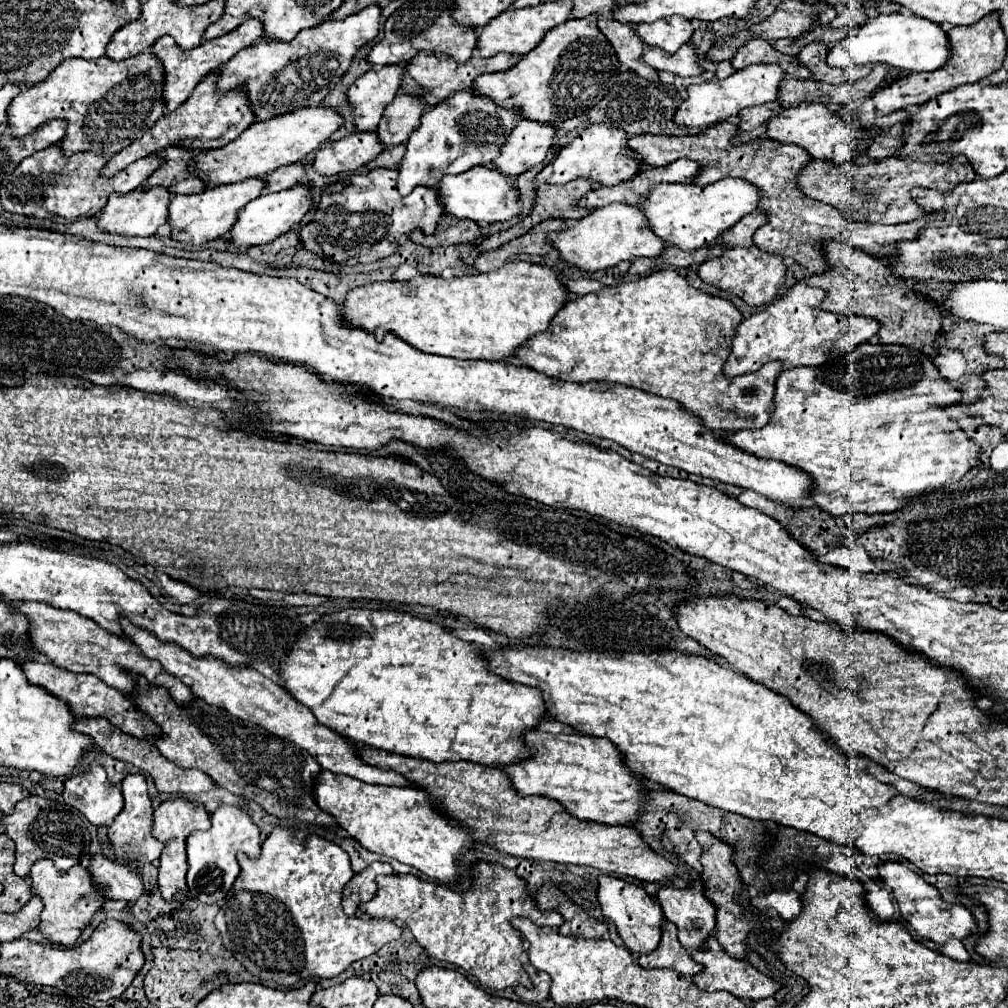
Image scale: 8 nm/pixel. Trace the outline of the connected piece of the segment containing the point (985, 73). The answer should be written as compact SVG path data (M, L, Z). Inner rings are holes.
M987 15L983 21L977 21L975 25L969 25L969 27L953 27L947 33L947 39L951 45L951 57L941 69L935 69L931 73L911 73L907 77L901 77L897 81L893 81L891 85L887 85L885 91L879 91L877 95L873 95L869 99L869 105L873 107L873 111L877 115L885 115L885 113L893 111L893 97L885 95L889 91L901 91L901 109L911 107L911 105L921 105L923 101L929 101L931 97L937 97L939 93L951 91L957 85L977 83L979 79L989 77L991 73L995 73L1001 67L1001 63L1005 59L1007 37L999 25L999 17L995 17L995 15ZM887 101L891 101L891 103L885 105Z

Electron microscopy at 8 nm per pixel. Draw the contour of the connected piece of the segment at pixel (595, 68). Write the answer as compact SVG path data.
M595 17L569 19L547 31L543 41L509 71L475 77L473 93L489 97L505 109L515 109L523 119L555 125L595 107L605 97L607 85L613 83L613 73L619 73L619 61L609 41L599 33Z

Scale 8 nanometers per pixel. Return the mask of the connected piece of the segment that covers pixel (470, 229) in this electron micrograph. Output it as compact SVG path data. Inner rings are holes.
M447 215L439 219L439 225L433 235L423 235L419 231L413 231L409 235L413 243L419 243L423 247L447 247L457 243L473 243L477 237L479 237L479 227L473 221L455 219Z

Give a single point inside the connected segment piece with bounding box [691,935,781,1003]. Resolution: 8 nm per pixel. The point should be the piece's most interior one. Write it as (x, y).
(720, 972)

